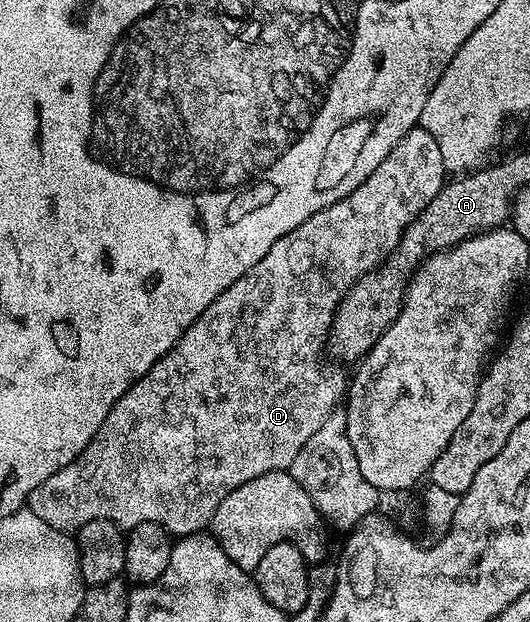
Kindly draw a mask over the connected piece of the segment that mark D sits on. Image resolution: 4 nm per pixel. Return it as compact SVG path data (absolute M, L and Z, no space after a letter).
M418 124L410 132L406 132L402 140L398 140L390 156L386 156L386 160L382 160L382 164L378 164L378 168L374 168L374 172L366 176L366 180L362 180L362 184L358 184L358 188L354 188L350 196L330 204L330 208L322 208L322 212L314 212L314 216L298 224L294 232L286 232L286 236L279 238L270 248L270 252L266 252L266 256L262 256L262 260L254 264L254 268L250 268L238 280L234 280L234 284L230 284L230 288L226 288L222 296L214 299L210 308L206 308L206 312L202 312L202 316L198 316L198 320L194 320L194 324L186 328L176 346L170 348L170 352L166 352L166 356L162 356L162 360L158 360L158 364L154 364L154 368L146 372L146 376L142 376L113 404L102 428L98 428L98 432L90 440L90 444L86 444L84 451L73 462L66 464L66 468L54 472L50 480L38 484L38 488L30 492L26 503L27 509L32 510L34 516L38 516L38 520L46 520L50 528L65 532L77 532L92 520L108 518L121 528L153 522L165 526L168 533L173 536L198 534L211 527L218 504L239 485L262 473L289 471L306 440L321 428L322 422L345 401L348 393L350 378L347 373L344 375L343 365L331 364L332 366L326 367L325 370L320 370L320 353L322 355L325 353L328 329L332 326L338 304L363 274L381 265L391 254L392 249L400 242L404 229L422 213L426 204L430 204L430 200L434 200L434 196L438 196L445 181L446 171L442 164L442 152L438 149L434 136L430 136L430 132L426 132Z

